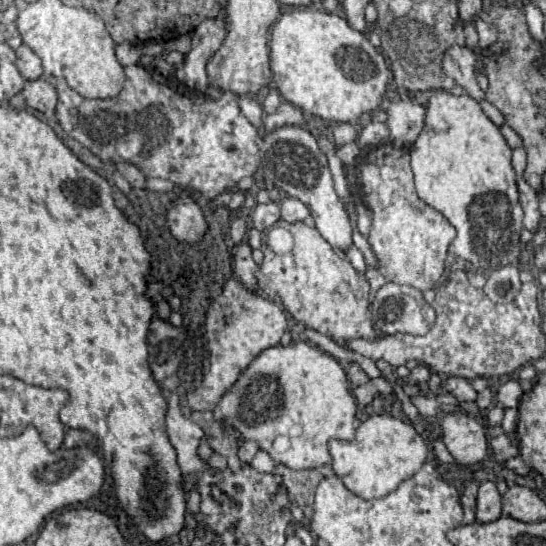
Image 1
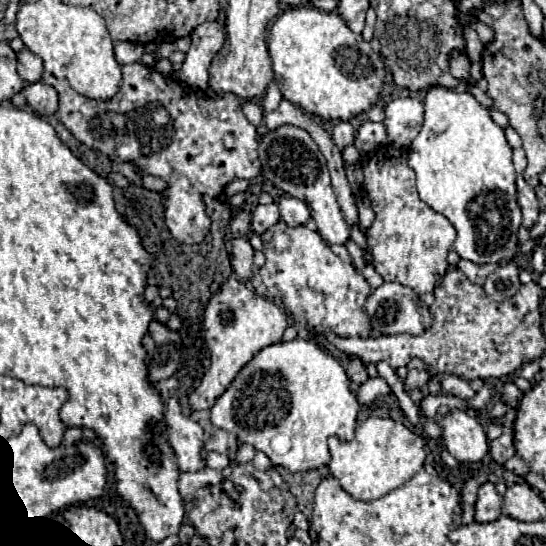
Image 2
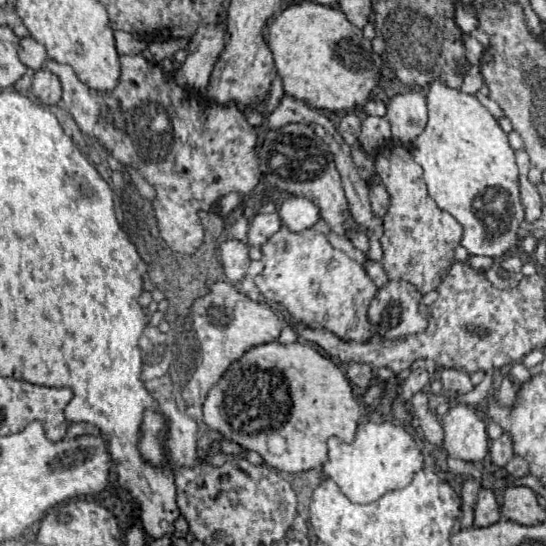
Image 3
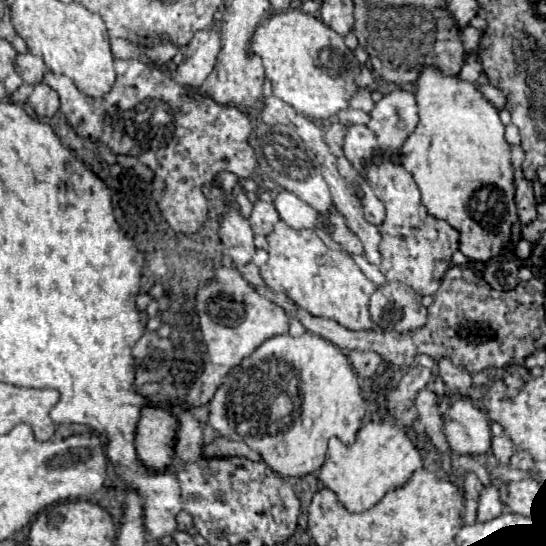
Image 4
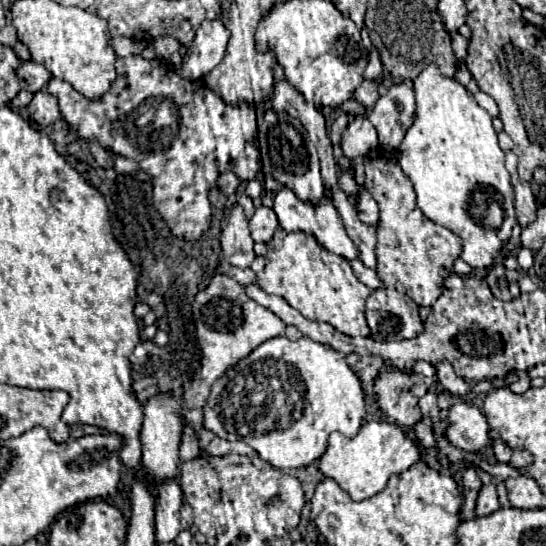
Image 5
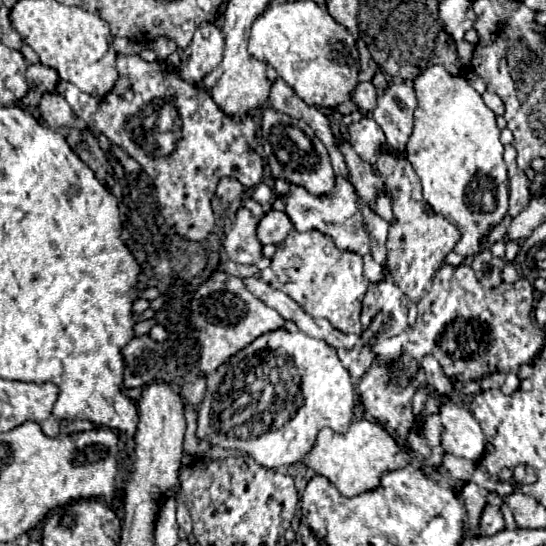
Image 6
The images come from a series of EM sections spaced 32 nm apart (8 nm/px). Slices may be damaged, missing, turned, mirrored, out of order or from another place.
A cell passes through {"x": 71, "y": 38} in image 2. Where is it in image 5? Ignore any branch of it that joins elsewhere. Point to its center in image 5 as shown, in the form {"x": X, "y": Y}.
{"x": 74, "y": 45}

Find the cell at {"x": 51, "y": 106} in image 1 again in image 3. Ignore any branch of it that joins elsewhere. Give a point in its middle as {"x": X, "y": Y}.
{"x": 46, "y": 87}

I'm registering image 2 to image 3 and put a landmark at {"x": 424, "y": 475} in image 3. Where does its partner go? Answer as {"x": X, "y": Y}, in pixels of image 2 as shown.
{"x": 424, "y": 473}

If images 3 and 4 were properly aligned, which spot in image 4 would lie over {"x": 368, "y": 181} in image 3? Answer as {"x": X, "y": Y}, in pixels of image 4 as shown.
{"x": 357, "y": 193}

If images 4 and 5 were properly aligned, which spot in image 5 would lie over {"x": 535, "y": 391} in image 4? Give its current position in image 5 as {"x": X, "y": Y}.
{"x": 536, "y": 398}

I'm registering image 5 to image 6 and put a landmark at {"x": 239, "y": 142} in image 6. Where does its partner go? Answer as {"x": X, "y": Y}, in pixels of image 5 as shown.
{"x": 236, "y": 136}

